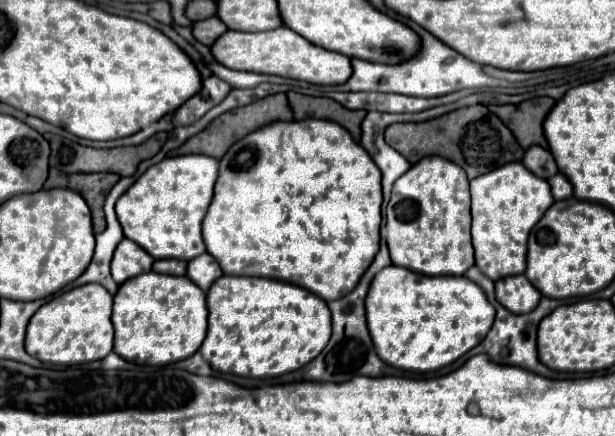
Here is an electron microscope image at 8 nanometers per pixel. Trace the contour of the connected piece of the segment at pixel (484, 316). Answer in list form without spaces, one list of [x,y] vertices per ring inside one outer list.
[[[390,265],[370,285],[368,329],[382,361],[406,371],[440,369],[476,347],[494,323],[494,307],[468,277],[430,277]]]

